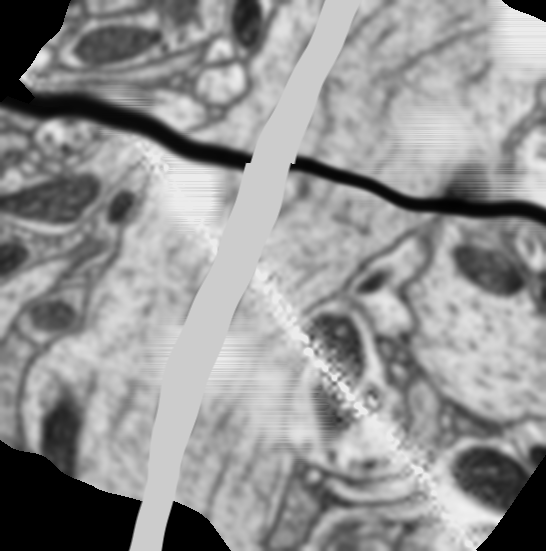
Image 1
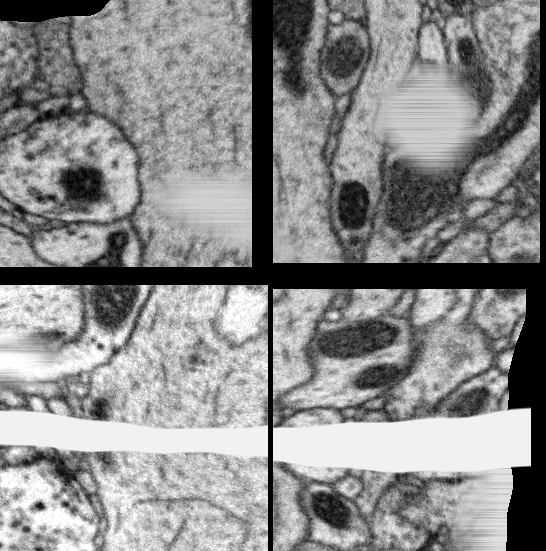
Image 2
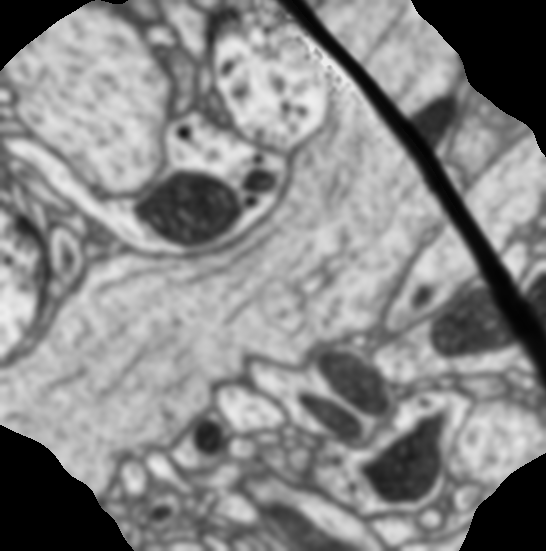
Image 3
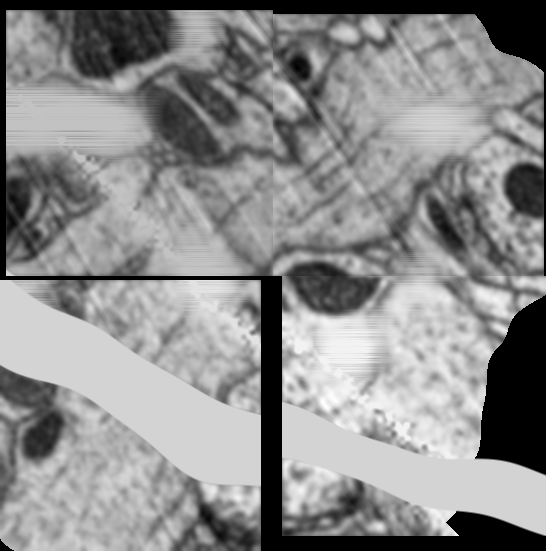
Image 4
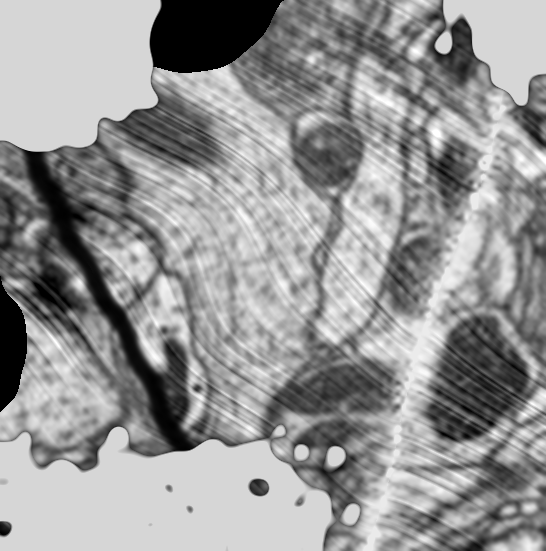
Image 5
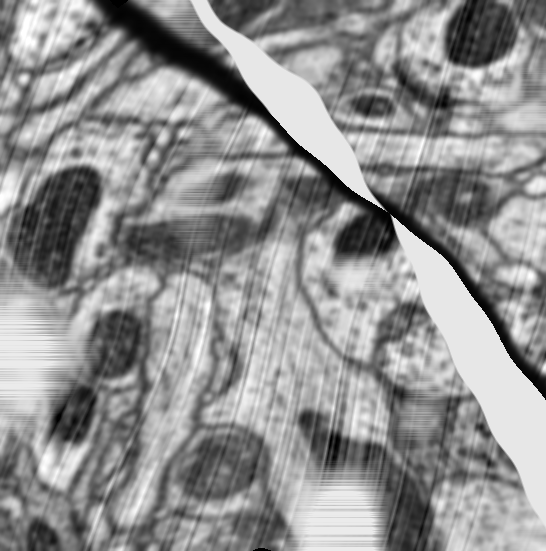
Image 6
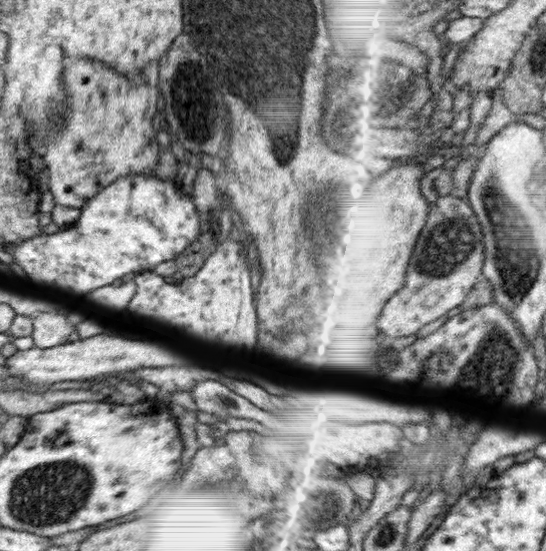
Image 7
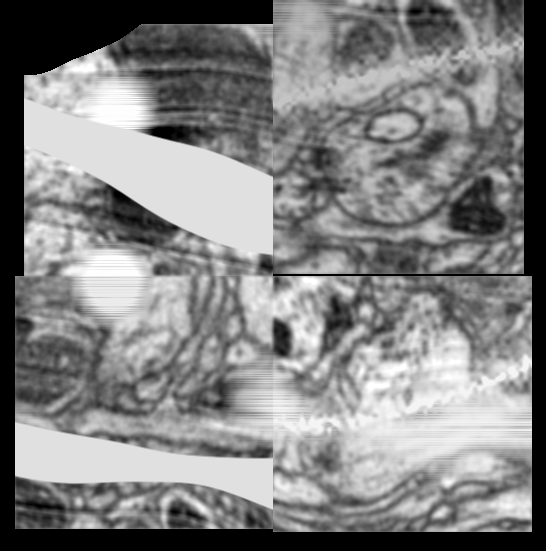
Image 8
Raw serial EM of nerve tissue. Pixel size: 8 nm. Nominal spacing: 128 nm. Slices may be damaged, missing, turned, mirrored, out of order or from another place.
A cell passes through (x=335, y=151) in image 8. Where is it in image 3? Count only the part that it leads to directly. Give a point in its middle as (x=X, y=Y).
(x=412, y=463)

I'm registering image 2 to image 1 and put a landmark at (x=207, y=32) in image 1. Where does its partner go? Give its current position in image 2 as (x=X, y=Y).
(x=377, y=490)

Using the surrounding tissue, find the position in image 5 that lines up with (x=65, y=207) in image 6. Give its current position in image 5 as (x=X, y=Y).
(x=462, y=405)

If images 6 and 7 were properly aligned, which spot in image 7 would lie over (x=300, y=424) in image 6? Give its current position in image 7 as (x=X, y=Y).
(x=295, y=143)

